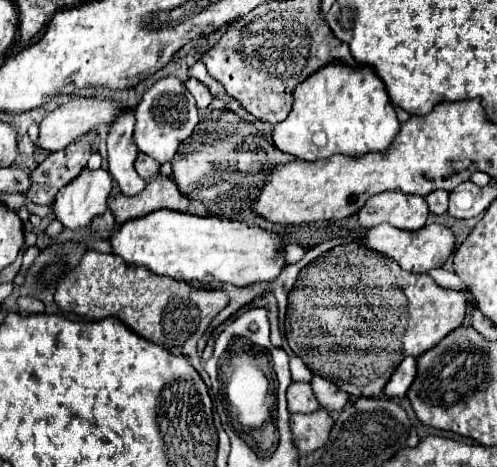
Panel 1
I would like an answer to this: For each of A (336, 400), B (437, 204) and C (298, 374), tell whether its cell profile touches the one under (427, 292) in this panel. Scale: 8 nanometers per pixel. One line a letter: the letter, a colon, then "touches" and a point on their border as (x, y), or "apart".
A: touches (334, 383)
B: apart
C: touches (303, 362)

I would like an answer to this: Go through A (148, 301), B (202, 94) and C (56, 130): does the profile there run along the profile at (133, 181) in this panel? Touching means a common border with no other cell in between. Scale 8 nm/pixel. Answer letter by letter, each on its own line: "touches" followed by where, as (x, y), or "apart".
A: apart
B: apart
C: touches (115, 117)

